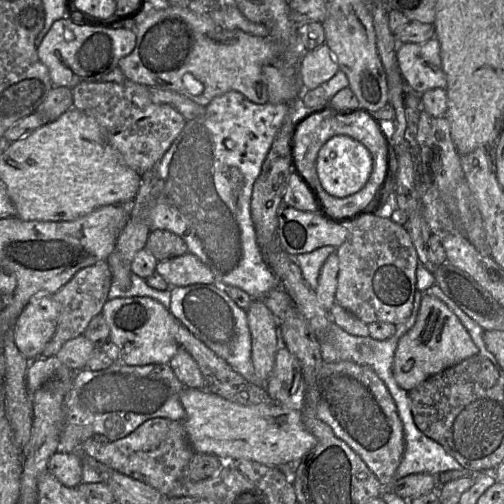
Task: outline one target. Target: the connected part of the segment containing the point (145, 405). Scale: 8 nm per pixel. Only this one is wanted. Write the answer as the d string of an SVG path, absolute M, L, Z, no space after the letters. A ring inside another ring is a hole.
M115 362L104 370L80 370L65 397L65 420L57 451L82 454L80 446L94 434L102 434L109 441L119 440L153 418L182 422L185 410L179 396L183 389L169 363L129 366Z

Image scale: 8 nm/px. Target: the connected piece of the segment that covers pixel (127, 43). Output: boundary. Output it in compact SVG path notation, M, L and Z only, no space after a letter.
M64 16L52 24L47 35L37 47L37 55L48 68L53 86L64 86L72 89L80 82L98 81L102 75L118 67L119 60L133 51L136 40L136 29L107 29L103 27L78 26Z

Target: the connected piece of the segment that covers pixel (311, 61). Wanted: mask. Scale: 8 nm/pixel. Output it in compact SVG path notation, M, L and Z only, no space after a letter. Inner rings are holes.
M324 43L321 46L306 50L300 60L300 76L304 90L312 90L328 82L340 69L329 46Z

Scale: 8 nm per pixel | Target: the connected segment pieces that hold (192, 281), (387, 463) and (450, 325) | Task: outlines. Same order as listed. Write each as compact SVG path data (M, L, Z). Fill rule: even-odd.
M189 251L181 256L158 261L156 271L167 281L170 288L216 283L212 271Z
M350 361L323 362L313 385L306 386L304 388L303 397L305 401L307 401L315 409L317 417L321 421L329 425L333 430L334 434L338 438L343 440L345 443L347 443L351 447L351 449L363 460L363 462L367 465L367 467L378 479L382 487L382 493L383 490L391 491L392 484L395 481L395 473L400 464L405 449L404 432L403 432L403 425L399 418L394 400L391 394L389 393L386 385L378 377L378 375L369 366L357 364Z
M423 294L416 321L398 341L392 372L397 384L409 391L428 377L477 355L478 347L459 318L438 298Z

